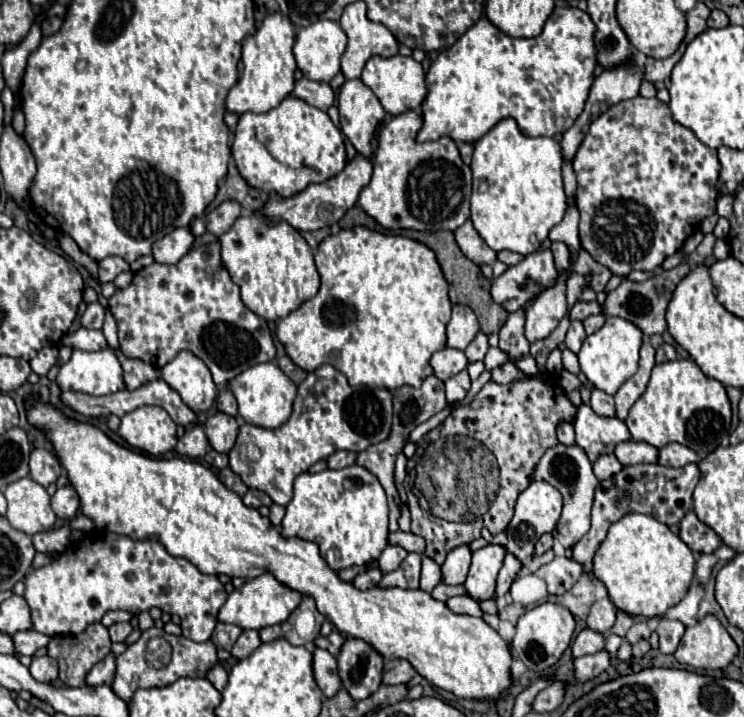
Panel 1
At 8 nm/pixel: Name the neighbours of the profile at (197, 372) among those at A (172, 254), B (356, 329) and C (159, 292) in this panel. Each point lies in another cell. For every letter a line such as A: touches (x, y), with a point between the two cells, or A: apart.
A: apart
B: apart
C: touches (198, 358)

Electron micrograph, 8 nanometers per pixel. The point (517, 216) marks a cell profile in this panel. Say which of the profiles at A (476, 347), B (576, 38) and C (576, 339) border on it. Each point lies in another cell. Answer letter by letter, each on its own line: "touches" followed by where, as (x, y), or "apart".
A: apart
B: touches (517, 127)
C: apart

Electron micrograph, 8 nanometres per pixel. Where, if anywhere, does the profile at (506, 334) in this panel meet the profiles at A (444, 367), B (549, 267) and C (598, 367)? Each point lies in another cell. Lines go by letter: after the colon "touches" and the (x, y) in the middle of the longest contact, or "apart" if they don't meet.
A: apart
B: touches (517, 310)
C: apart

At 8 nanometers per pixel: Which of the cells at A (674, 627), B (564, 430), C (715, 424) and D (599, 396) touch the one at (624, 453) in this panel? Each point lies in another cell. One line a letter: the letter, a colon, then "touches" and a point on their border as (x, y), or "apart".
A: apart
B: apart
C: touches (644, 442)
D: apart

